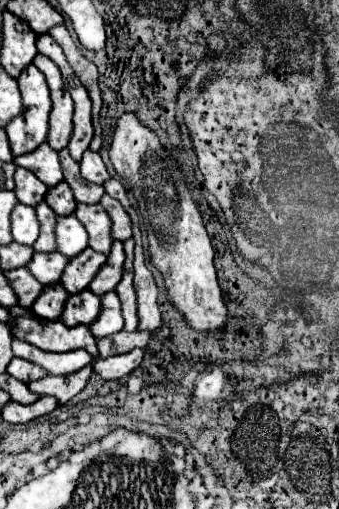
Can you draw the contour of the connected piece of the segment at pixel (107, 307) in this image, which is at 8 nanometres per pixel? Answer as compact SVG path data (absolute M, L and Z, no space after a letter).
M106 293L100 297L100 315L98 319L90 325L90 333L100 339L112 333L122 331L122 313L120 313L120 303L114 293Z

